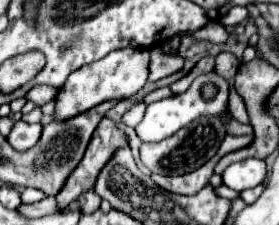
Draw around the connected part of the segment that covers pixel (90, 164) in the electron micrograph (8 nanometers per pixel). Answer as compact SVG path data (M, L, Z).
M105 116L99 122L97 130L93 132L93 138L87 146L81 164L75 168L75 172L65 182L63 190L57 194L59 206L65 208L67 204L75 202L81 194L93 190L99 172L107 166L107 162L115 156L115 152L125 146L129 146L127 134L111 118Z

